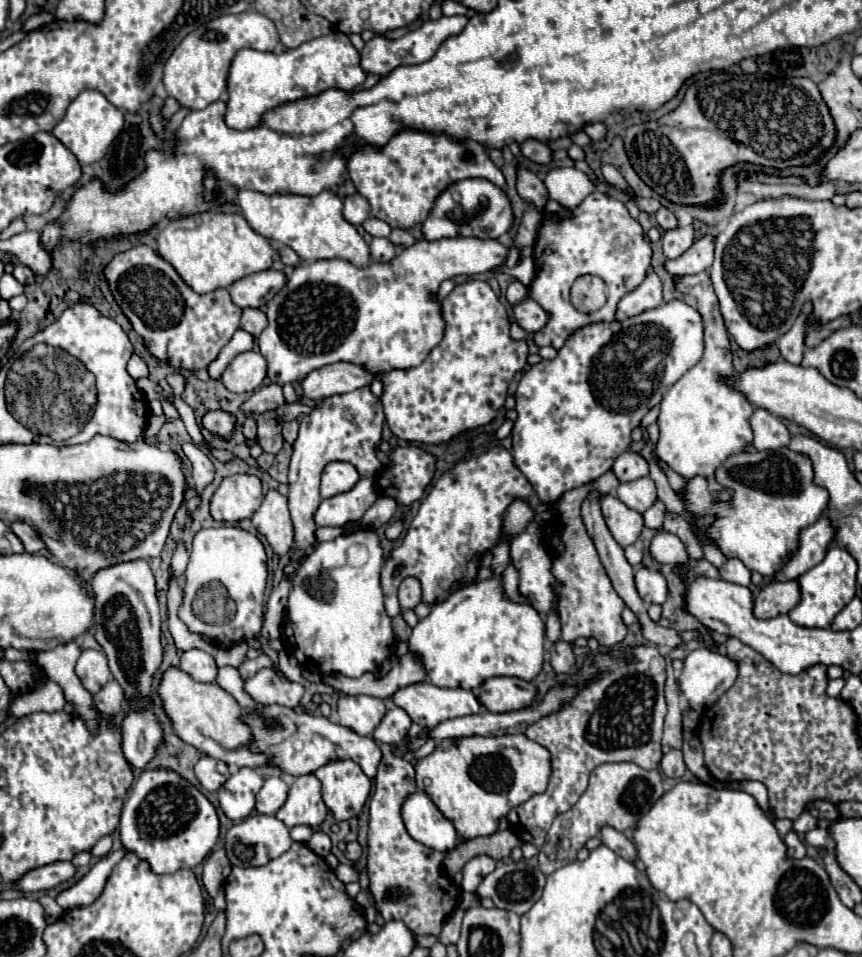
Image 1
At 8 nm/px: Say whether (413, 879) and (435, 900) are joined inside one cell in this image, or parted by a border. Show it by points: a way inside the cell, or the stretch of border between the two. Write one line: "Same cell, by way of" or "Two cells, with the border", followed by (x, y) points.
Same cell, by way of (422, 893)

